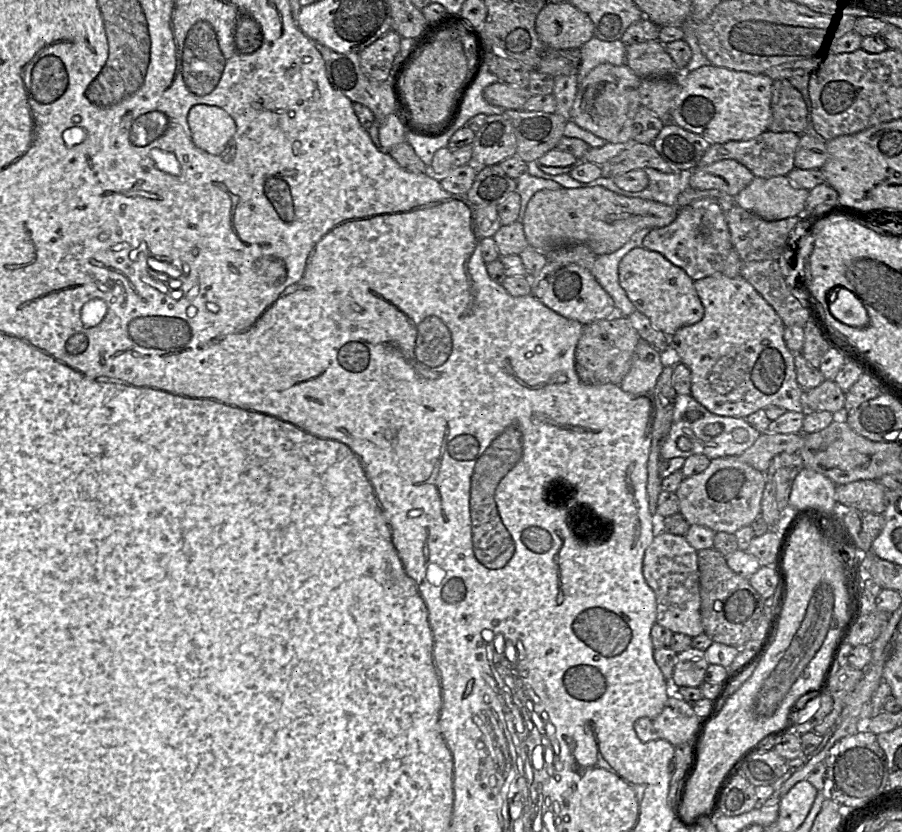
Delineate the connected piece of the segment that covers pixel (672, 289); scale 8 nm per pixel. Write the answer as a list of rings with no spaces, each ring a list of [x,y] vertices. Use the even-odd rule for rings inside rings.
[[[643,247],[632,249],[621,259],[618,277],[620,286],[636,311],[648,317],[653,327],[668,337],[704,317],[704,307],[694,287],[694,280],[658,252]]]

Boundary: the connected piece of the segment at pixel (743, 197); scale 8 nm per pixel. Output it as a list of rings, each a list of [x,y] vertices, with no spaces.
[[[787,176],[755,177],[735,196],[736,205],[767,221],[803,215],[809,191],[795,186]]]

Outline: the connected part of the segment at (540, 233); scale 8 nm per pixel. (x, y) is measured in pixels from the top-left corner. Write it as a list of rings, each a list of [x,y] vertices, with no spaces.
[[[600,186],[589,188],[543,189],[536,192],[528,202],[521,221],[529,246],[545,253],[552,249],[583,244],[597,256],[611,254],[624,246],[632,235],[643,228],[662,228],[670,225],[677,217],[679,208],[640,198],[628,198],[618,195]]]

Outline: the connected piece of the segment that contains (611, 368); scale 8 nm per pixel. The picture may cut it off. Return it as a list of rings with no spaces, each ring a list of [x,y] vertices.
[[[615,313],[612,317],[584,325],[575,350],[575,370],[588,385],[620,385],[630,370],[635,348],[640,340],[628,317]]]

